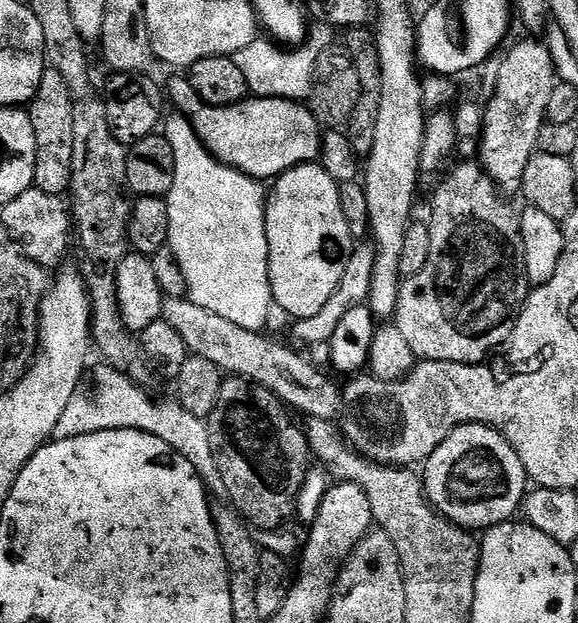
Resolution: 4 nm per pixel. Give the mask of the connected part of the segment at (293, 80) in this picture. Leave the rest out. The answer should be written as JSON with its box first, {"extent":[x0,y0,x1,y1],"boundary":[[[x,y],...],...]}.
{"extent":[233,24,335,101],"boundary":[[[324,24],[309,29],[306,40],[296,49],[282,49],[273,41],[257,38],[246,48],[241,49],[233,60],[244,75],[247,91],[255,98],[288,99],[290,101],[309,101],[316,92],[314,86],[315,66],[320,54],[327,50],[334,40],[335,31]]]}

